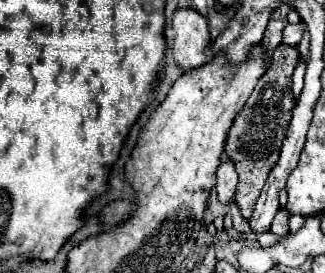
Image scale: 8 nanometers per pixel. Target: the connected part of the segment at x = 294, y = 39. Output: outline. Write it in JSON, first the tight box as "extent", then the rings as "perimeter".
{"extent":[283,23,305,45],"perimeter":[[[303,23],[287,25],[287,27],[285,27],[285,31],[283,31],[283,43],[285,43],[285,45],[299,45],[299,41],[301,41],[303,33],[305,33]]]}

